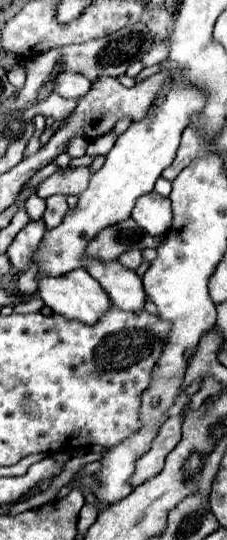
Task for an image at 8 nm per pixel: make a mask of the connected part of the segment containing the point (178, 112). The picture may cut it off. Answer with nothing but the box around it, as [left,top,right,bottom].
[31,84,205,278]

